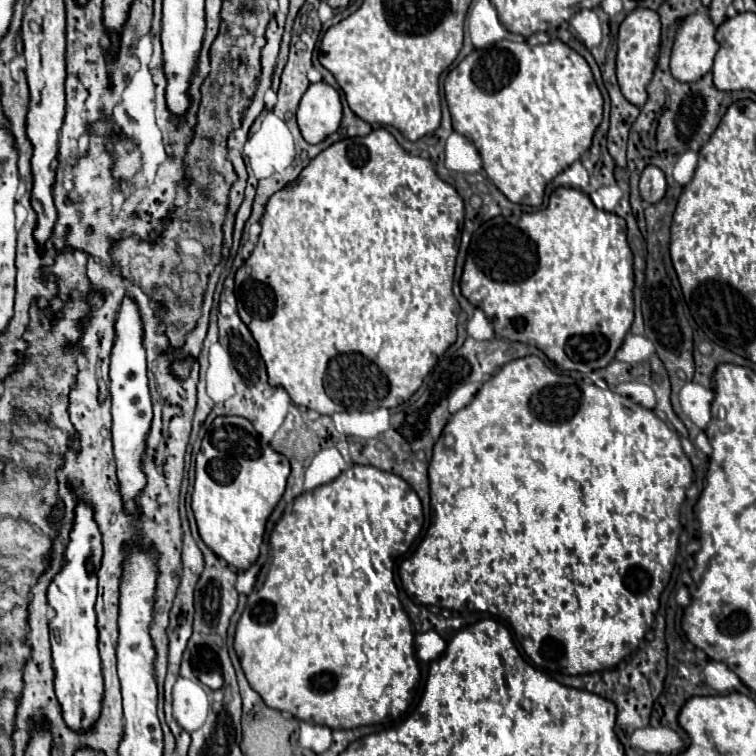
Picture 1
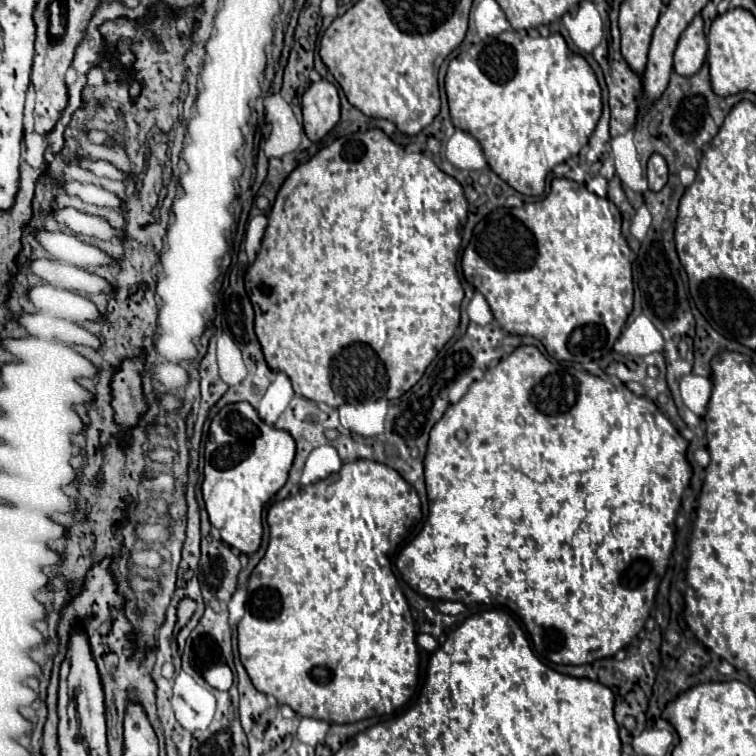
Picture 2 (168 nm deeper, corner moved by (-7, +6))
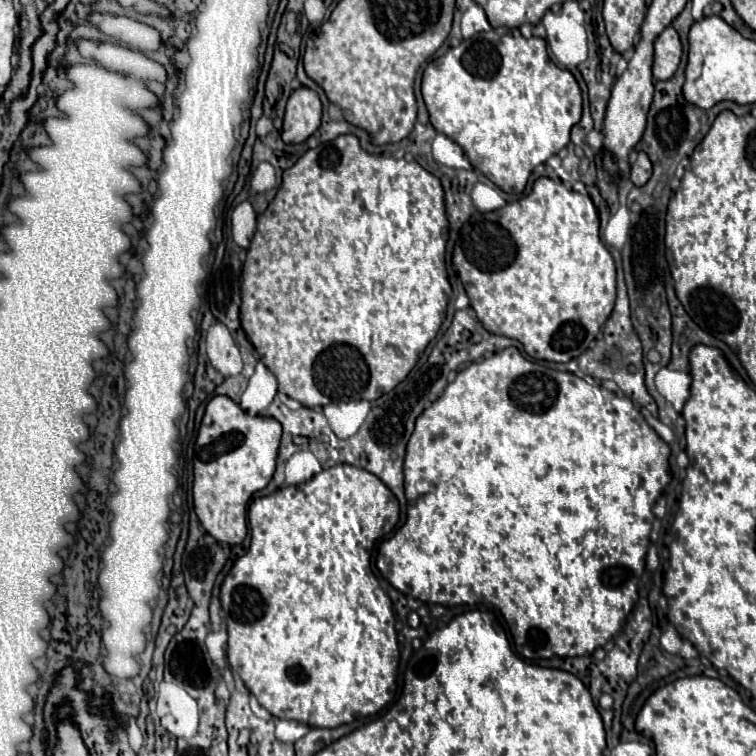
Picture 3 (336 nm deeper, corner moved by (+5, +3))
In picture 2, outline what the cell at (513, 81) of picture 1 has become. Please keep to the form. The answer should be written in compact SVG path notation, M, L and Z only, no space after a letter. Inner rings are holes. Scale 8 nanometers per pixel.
M510 30L470 46L450 62L446 72L446 94L452 124L470 132L480 142L488 166L524 196L542 196L546 176L554 166L576 156L580 148L588 144L602 116L602 90L598 78L584 56L568 48L562 34L530 38Z

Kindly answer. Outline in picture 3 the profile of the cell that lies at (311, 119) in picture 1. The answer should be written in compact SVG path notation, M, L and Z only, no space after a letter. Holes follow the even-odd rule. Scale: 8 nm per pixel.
M300 87L292 91L286 103L282 135L280 135L282 141L284 143L306 141L320 127L320 117L322 117L322 103L312 89Z

